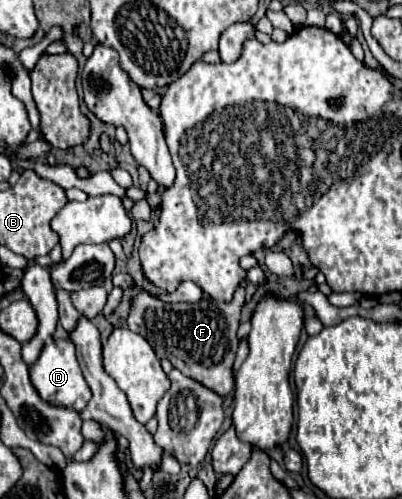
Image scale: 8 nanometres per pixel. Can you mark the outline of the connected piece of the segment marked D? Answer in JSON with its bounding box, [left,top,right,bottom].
[29,340,91,412]

